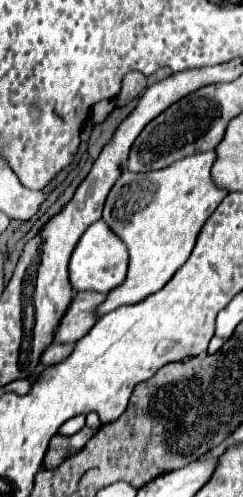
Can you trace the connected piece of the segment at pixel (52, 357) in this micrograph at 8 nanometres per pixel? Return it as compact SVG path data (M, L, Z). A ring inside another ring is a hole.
M53 343L53 345L43 353L41 365L51 367L51 365L61 363L61 361L65 361L65 359L67 359L67 345L63 345L63 343Z

